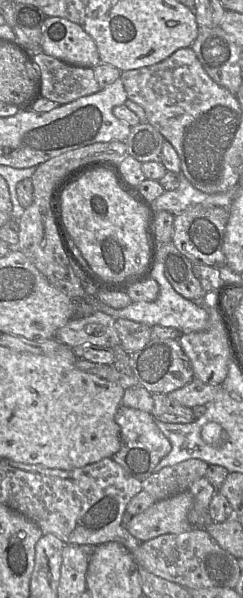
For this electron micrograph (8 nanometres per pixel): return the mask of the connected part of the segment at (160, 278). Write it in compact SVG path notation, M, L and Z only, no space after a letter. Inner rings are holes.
M158 261L153 269L152 279L157 281L160 287L158 298L152 302L133 302L124 308L113 308L98 299L97 295L89 296L86 294L83 299L91 304L96 311L106 313L115 319L126 318L147 324L150 327L155 325L172 326L179 329L181 333L198 332L208 328L208 311L198 306L193 300L184 298L174 289L164 274L162 263Z

